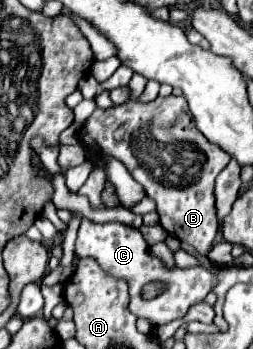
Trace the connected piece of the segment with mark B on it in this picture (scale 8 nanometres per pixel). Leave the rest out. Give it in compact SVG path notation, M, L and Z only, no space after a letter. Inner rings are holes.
M183 95L157 97L151 103L129 101L109 109L97 107L83 123L81 143L103 171L105 157L117 159L127 167L131 177L143 185L147 197L155 201L159 223L167 233L187 241L201 255L211 251L221 225L215 213L215 179L231 157L209 143L193 125ZM155 167L159 167L159 179L153 177Z

